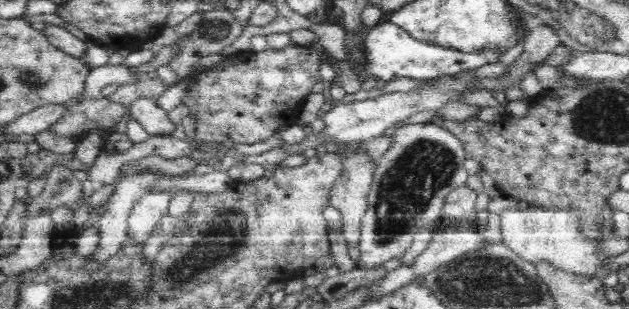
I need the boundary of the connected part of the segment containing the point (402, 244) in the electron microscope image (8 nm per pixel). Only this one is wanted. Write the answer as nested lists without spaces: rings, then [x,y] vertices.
[[[433,122],[407,124],[391,131],[390,146],[377,161],[374,178],[368,196],[367,211],[361,221],[359,240],[360,258],[356,265],[366,270],[379,268],[381,263],[401,256],[414,242],[420,229],[433,228],[443,219],[442,207],[448,193],[457,187],[466,186],[467,170],[465,160],[468,158],[463,142],[459,141],[447,129]]]

